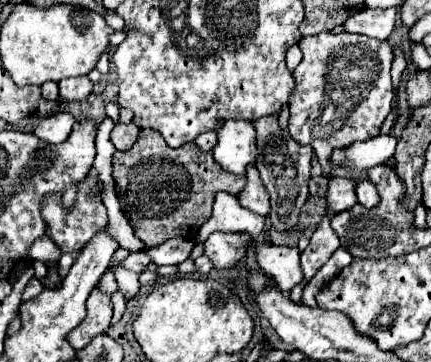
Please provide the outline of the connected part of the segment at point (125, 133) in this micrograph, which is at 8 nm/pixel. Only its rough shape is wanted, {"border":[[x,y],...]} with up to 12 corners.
{"border":[[115,124],[111,142],[115,148],[127,150],[139,134],[131,124]]}

